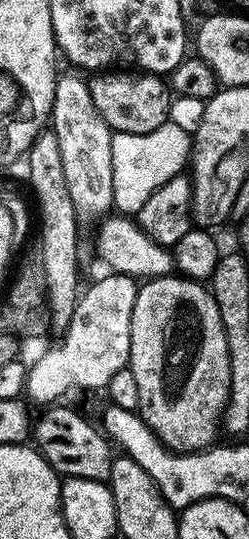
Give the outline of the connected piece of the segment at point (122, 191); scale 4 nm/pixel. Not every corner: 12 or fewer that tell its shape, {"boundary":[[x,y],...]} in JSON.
{"boundary":[[169,122],[112,133],[115,211],[135,214],[189,167],[194,140]]}

